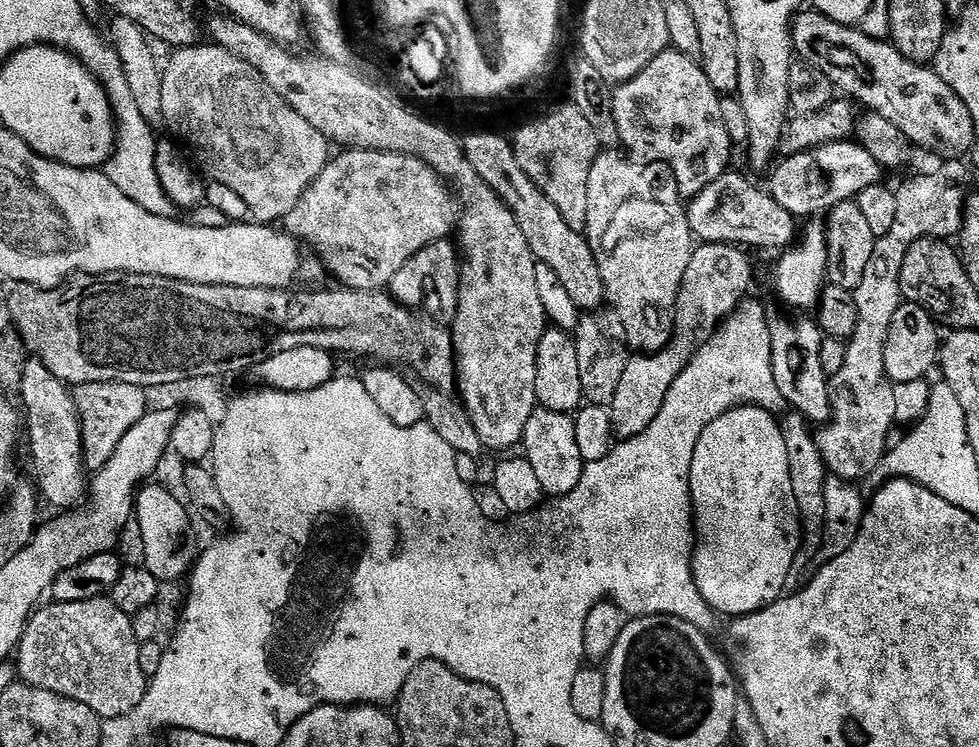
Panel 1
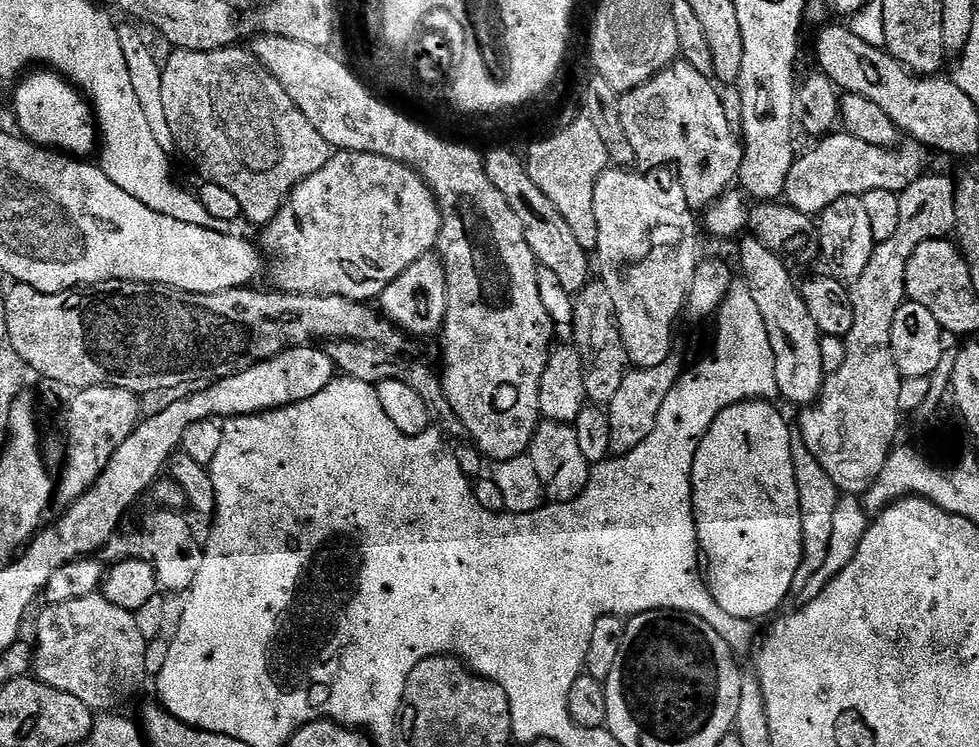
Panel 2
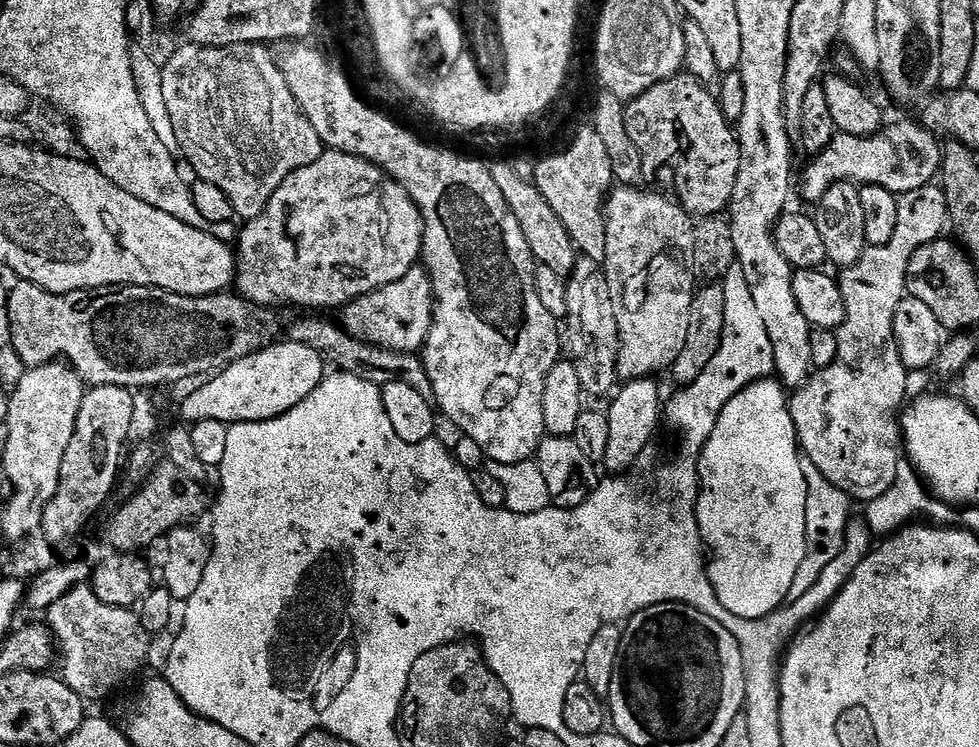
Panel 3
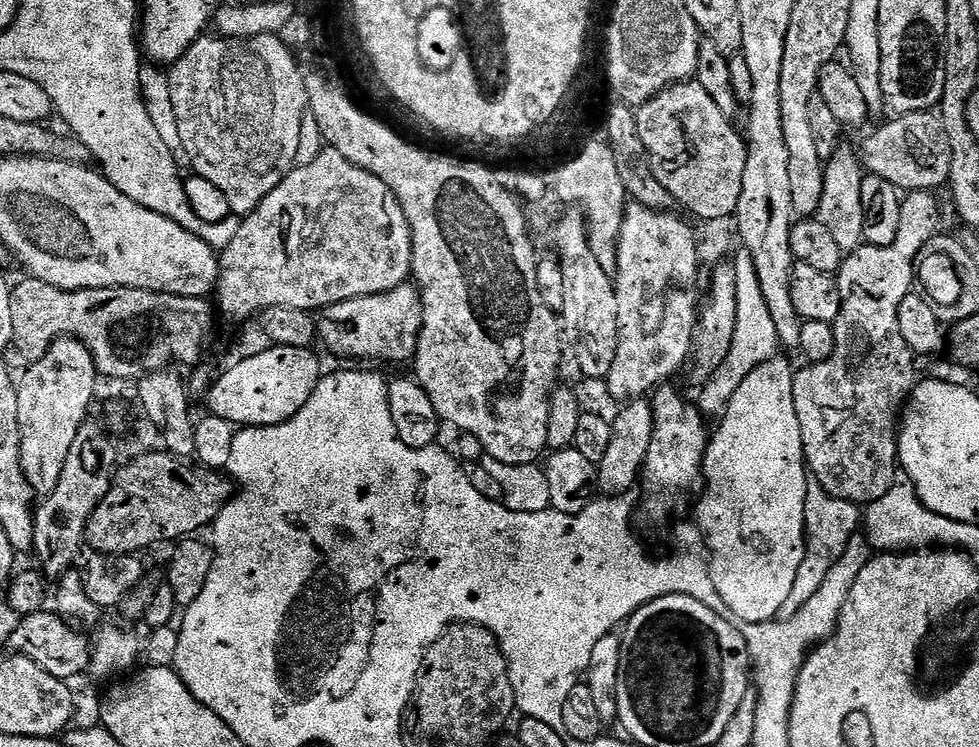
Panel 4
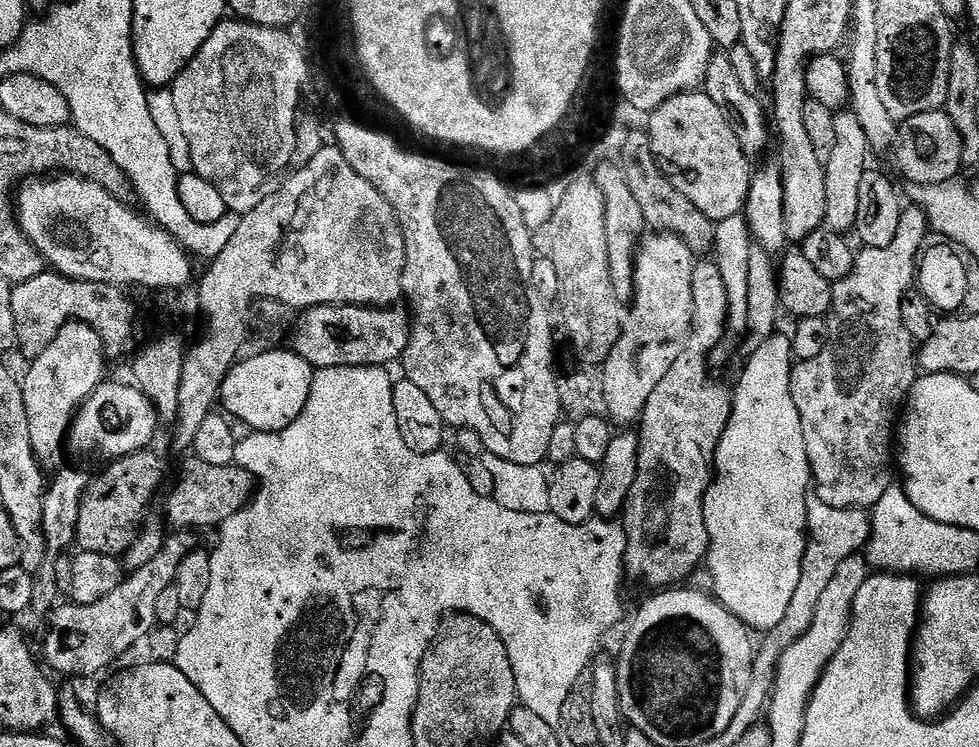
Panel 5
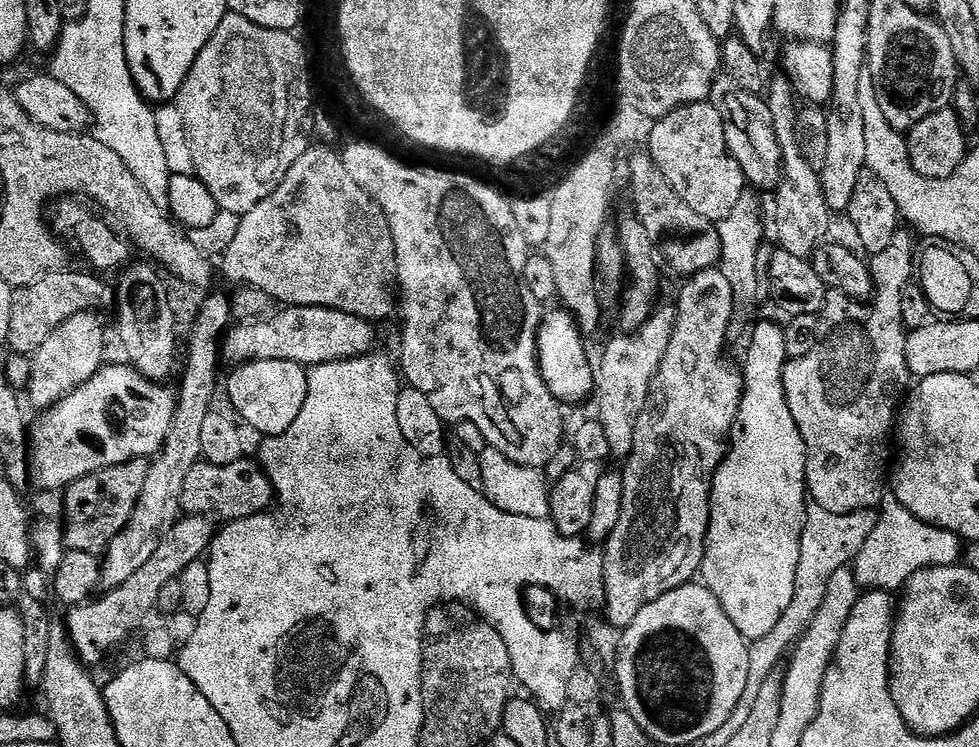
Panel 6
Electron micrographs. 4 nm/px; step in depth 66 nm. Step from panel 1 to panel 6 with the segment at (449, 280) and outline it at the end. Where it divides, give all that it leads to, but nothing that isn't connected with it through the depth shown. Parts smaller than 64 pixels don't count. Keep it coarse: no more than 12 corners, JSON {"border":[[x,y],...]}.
{"border":[[309,304],[237,323],[222,356],[236,366],[305,366],[367,356],[373,321]]}

